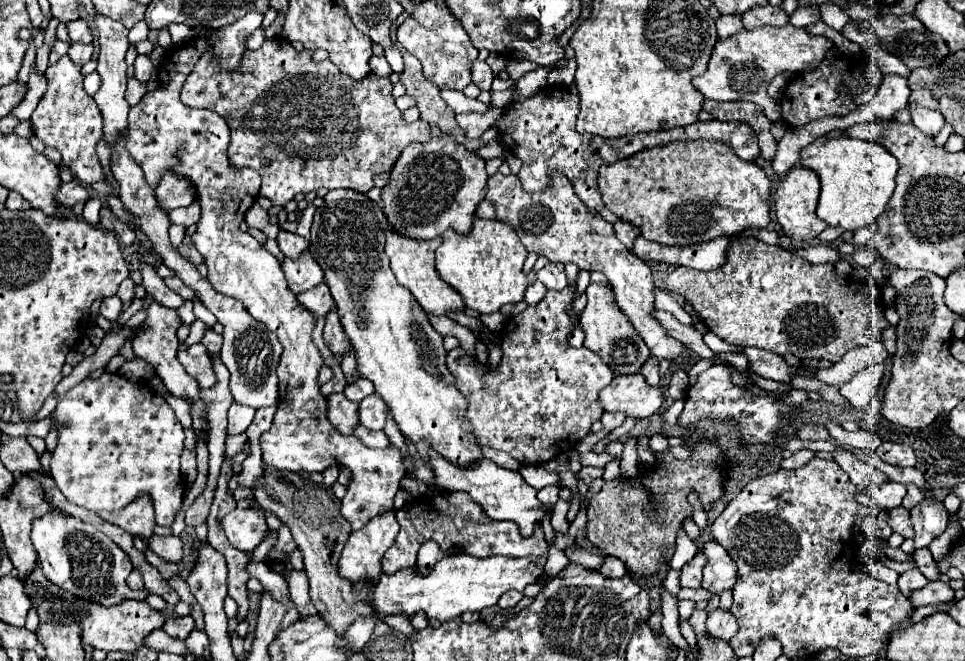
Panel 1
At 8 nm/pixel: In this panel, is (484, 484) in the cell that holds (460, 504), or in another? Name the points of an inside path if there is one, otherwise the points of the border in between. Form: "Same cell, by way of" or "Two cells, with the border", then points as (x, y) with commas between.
Two cells, with the border (443, 490), (466, 492), (469, 496), (472, 496), (472, 499), (477, 504), (481, 505), (481, 508), (490, 519), (512, 521), (518, 528)

